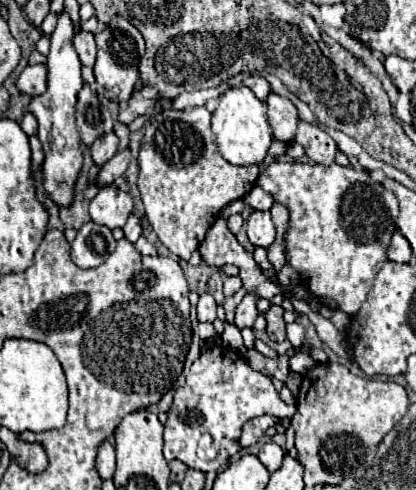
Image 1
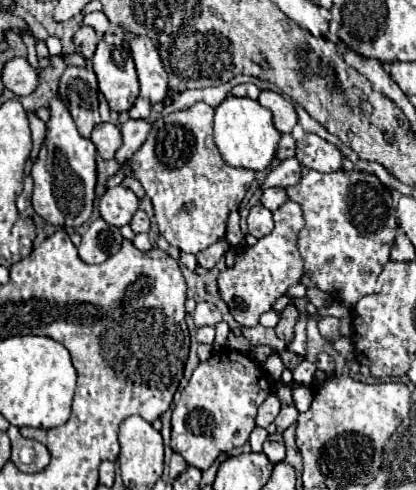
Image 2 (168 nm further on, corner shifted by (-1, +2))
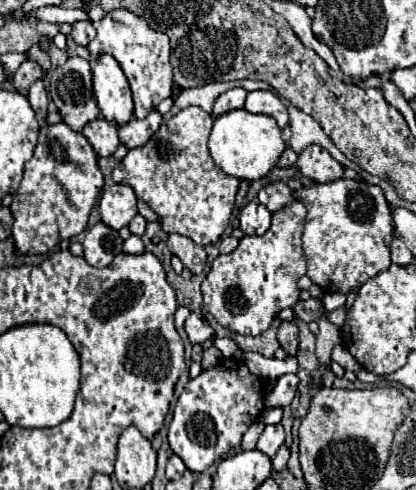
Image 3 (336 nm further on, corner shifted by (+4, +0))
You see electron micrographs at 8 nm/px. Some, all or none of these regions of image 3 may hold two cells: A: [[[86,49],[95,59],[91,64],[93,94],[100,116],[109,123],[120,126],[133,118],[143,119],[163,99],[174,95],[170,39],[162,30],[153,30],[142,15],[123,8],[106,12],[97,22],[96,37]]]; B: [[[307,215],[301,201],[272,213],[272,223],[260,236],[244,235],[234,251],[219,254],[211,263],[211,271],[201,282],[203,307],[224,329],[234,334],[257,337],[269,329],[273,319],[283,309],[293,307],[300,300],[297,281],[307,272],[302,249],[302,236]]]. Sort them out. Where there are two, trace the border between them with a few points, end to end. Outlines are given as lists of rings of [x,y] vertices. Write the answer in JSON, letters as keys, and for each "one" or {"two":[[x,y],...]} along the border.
{"A":{"two":[[95,59],[103,53],[108,53],[116,60],[130,88],[134,117]]},"B":"one"}

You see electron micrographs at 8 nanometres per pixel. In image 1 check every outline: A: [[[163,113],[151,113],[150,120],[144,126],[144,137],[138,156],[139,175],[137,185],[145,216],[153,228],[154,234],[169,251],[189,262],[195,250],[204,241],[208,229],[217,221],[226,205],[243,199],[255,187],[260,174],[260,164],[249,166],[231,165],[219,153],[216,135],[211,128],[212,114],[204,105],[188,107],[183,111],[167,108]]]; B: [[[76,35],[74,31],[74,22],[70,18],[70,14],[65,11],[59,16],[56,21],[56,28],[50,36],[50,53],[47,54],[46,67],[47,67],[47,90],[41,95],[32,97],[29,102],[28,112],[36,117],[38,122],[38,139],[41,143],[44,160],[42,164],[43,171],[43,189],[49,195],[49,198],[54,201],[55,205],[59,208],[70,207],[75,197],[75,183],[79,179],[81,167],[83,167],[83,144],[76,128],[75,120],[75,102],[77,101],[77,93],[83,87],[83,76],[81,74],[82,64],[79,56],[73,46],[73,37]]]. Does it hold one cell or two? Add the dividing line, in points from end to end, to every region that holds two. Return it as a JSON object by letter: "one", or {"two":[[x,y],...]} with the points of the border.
{"A":"one","B":"one"}

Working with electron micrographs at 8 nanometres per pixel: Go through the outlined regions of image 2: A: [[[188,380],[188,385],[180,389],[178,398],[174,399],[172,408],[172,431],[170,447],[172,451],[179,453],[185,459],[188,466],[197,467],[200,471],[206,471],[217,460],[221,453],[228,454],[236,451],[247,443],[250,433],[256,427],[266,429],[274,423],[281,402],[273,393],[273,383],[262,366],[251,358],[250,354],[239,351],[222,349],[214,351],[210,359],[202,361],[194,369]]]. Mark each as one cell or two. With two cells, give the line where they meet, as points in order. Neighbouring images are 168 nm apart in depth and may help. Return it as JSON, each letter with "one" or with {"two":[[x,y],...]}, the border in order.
{"A":{"two":[[272,391],[256,409],[255,425]]}}

